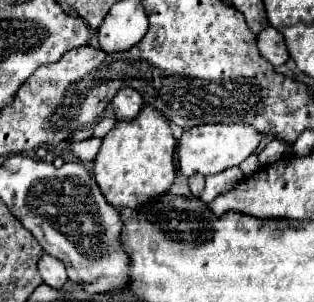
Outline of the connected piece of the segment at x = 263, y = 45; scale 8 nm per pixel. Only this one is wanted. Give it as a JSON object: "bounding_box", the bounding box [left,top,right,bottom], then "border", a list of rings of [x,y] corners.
{"bounding_box":[258,26,288,66],"border":[[[268,26],[266,30],[262,30],[258,34],[258,52],[274,66],[280,66],[288,60],[288,50],[284,44],[284,38],[272,26]]]}

